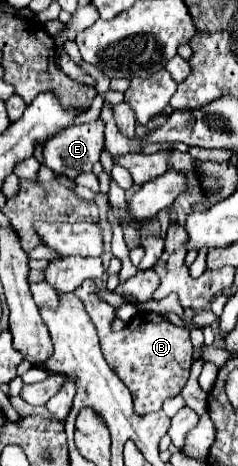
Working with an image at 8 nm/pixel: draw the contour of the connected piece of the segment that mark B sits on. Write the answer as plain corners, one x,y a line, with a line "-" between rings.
87,279
77,289
75,295
83,301
85,311
89,313
101,341
103,355
111,369
125,381
133,395
133,405
137,415
147,415
151,411
159,411
163,401
167,397
179,395
179,391
189,381
189,367
193,361
193,345
189,339
189,333
185,329
175,327
165,317
151,313
151,311
139,311
123,331
113,331
113,309
109,303
95,297
97,285

